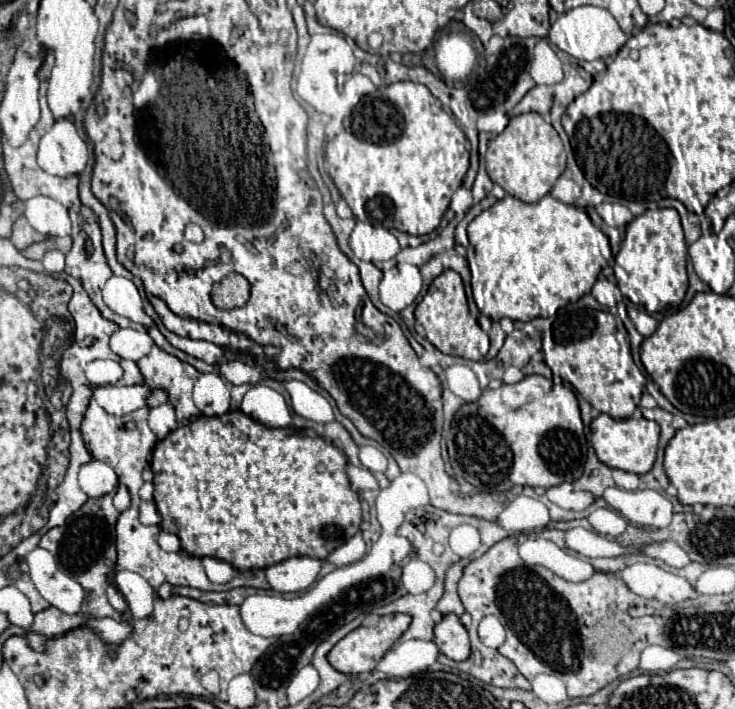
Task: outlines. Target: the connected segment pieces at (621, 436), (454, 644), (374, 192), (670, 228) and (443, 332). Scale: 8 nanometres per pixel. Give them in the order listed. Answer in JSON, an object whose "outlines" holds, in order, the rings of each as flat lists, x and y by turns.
{"outlines":[[[600,414,590,424,592,430,592,446,596,450,596,456,602,464,608,464,608,468,632,472,632,474,646,474,652,470,652,464,656,460,658,452,658,440,660,440,660,428,654,420,614,420,608,414]],[[444,614,434,626,434,642,442,654,460,662,470,656,468,632,456,614]],[[396,82,378,88,356,104,352,110,350,128,328,142,324,168,360,222,396,228,412,236,424,236,438,228,452,194,462,186,464,174,470,166,468,158,466,136,442,110,440,100,434,98,424,84]],[[674,208,646,210,628,224,620,252,616,256,614,276,622,296,630,298,632,304,646,308,646,312,678,308,688,290,686,258,688,244,684,240,678,212]],[[444,270,440,276,434,278,426,296,418,302,414,314,416,314,416,322,424,326,426,340,434,344,442,354,460,356,466,360,484,360,484,356,488,354,490,348,488,334,470,316,462,278,454,270]]]}

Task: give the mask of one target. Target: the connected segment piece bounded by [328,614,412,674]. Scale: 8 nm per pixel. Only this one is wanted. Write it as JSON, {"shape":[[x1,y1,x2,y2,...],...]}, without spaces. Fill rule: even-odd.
{"shape":[[388,614,388,616,382,616,380,622,372,628,368,626,360,626,356,630,352,630,348,636,344,636,328,654,328,660,330,664,340,670,340,672,346,672,346,674,362,674,362,672,370,672,378,660,392,648,392,644,406,632,406,628,410,626,412,622,412,616,408,614]]}

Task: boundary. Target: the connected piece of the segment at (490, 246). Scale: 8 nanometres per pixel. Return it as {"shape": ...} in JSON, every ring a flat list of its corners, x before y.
{"shape":[[546,194,536,204,526,204,514,196,504,196,470,222,468,238,472,244,472,255,467,256,472,296,478,310,492,320,508,316,512,320,526,322,556,315,558,308,578,302,592,290,598,274,608,266,608,260,612,258,607,236,592,224,590,216,580,208,558,202,550,194]]}

